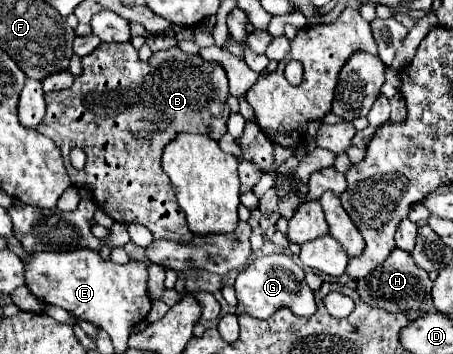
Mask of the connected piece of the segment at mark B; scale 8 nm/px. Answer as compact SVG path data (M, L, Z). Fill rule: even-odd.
M131 42L101 44L95 54L83 58L83 74L75 78L71 88L45 92L47 112L37 130L55 140L64 161L70 161L69 153L73 146L79 146L87 154L87 164L83 170L75 170L71 162L65 164L69 178L75 186L93 190L95 204L115 222L141 224L151 230L153 238L167 238L179 244L189 244L193 234L187 230L183 210L179 210L175 194L171 192L173 186L167 174L161 170L161 150L181 132L203 134L219 140L227 132L227 118L231 114L227 98L227 74L217 62L205 62L201 56L185 54L177 46L165 52L155 52L147 62L141 62Z

